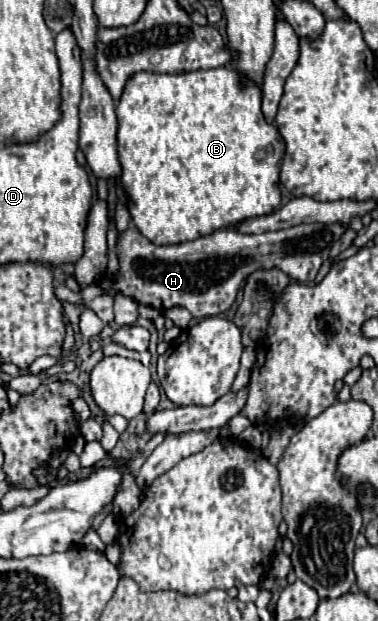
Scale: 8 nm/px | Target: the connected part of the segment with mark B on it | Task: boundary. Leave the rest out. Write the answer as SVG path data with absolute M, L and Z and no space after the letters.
M219 66L219 68L211 68L211 70L195 70L195 72L185 72L185 74L175 74L175 76L155 74L155 72L137 72L125 84L125 90L117 104L117 118L119 118L119 132L117 132L119 160L121 160L121 168L123 168L121 185L126 194L129 194L127 203L129 214L131 214L137 230L147 240L151 240L155 244L179 244L179 242L195 240L199 236L213 234L213 230L231 228L247 218L271 214L279 206L281 192L279 192L277 184L279 184L281 158L285 154L285 142L283 142L279 130L273 124L267 124L263 118L259 86L255 86L255 84L241 86L241 76L235 68Z

